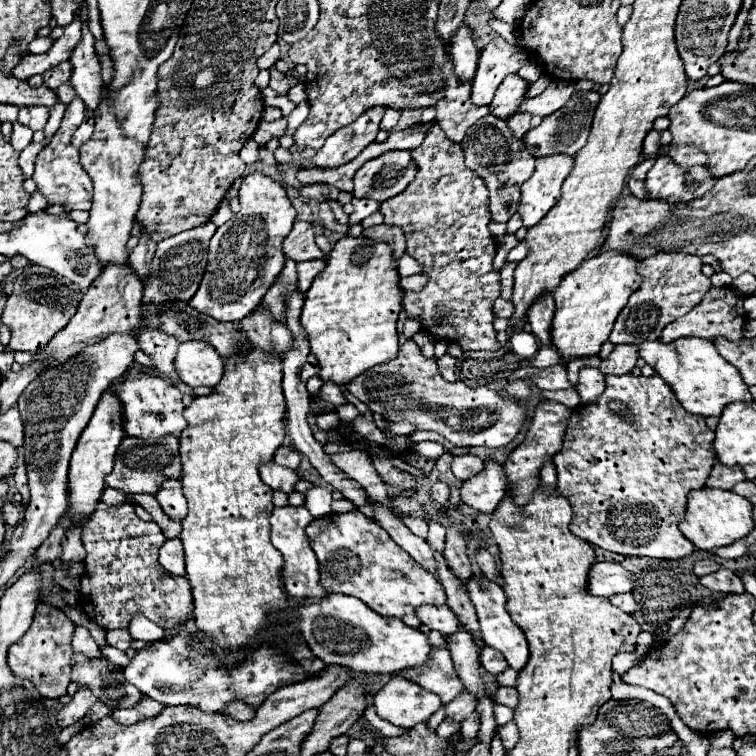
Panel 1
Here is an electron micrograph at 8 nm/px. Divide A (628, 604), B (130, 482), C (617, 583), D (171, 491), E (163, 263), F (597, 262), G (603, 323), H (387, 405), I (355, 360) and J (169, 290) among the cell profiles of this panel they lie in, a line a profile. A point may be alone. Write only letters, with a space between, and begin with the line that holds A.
A
B
C
D
E J
F G
H
I

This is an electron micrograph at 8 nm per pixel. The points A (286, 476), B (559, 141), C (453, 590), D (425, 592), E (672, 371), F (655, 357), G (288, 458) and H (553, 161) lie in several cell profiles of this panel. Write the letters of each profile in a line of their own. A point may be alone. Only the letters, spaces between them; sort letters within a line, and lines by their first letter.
A
B
C
D
E F
G
H

